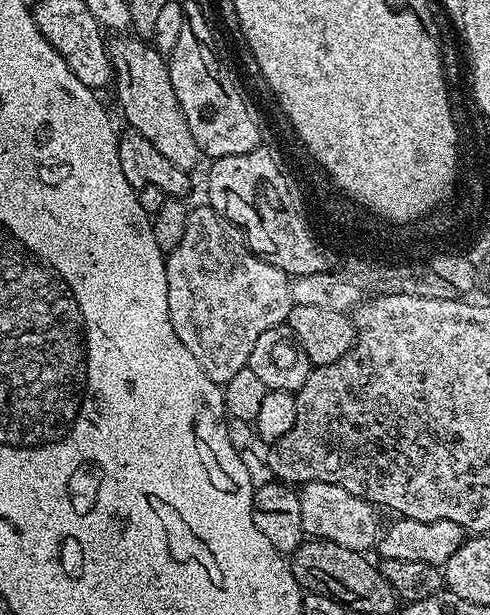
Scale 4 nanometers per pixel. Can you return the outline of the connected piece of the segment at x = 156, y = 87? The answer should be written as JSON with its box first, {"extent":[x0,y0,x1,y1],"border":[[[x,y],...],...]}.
{"extent":[108,33,200,172],"border":[[[126,33],[109,40],[108,54],[110,65],[114,68],[112,87],[118,90],[118,103],[126,118],[125,126],[141,133],[161,155],[176,165],[176,169],[193,172],[193,167],[200,160],[200,152],[192,132],[188,130],[188,121],[184,121],[180,101],[176,101],[167,56],[161,55],[147,40]]]}

